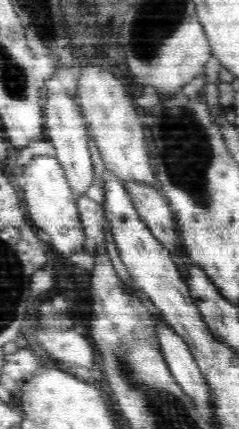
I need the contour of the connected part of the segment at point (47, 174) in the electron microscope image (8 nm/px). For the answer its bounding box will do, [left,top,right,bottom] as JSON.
[24,156,86,256]

